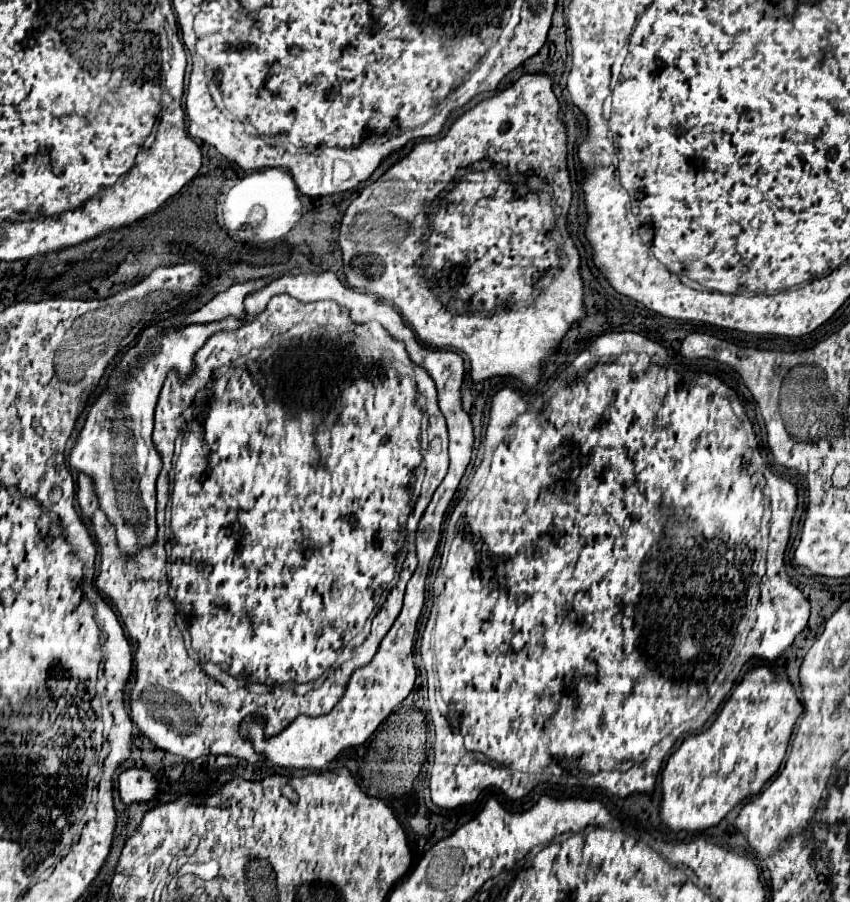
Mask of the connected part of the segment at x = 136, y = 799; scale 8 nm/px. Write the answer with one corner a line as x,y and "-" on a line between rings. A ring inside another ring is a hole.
131,768
119,776
119,794
127,806
147,804
155,798
157,792
159,792
159,782
149,770

